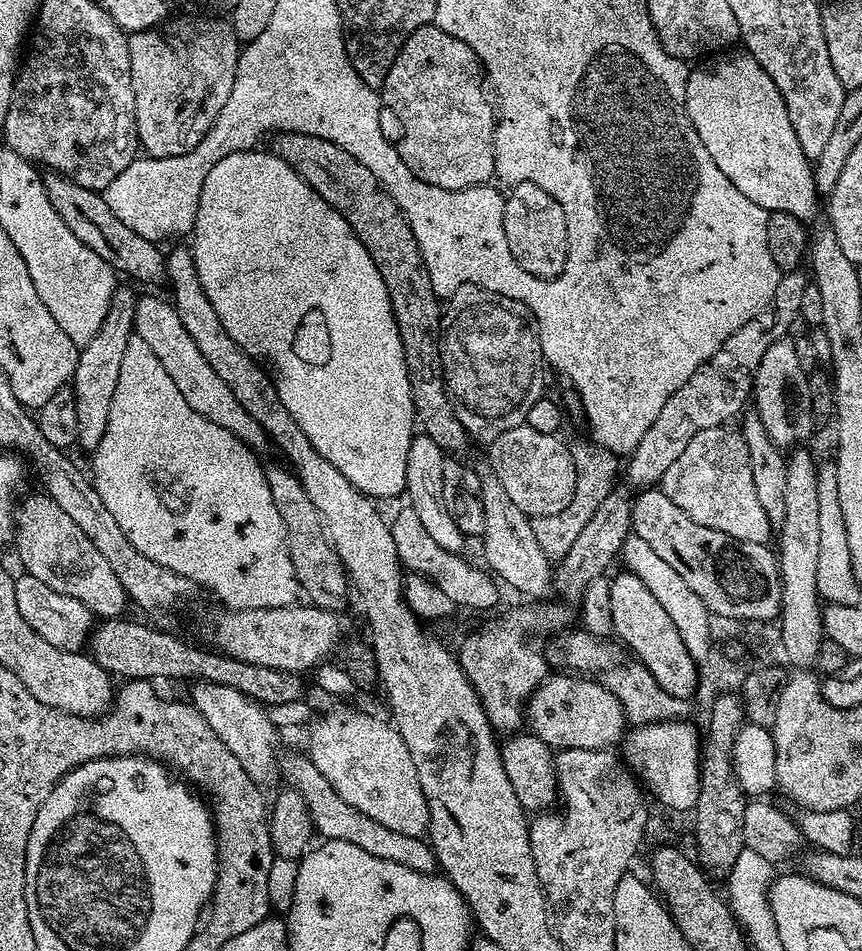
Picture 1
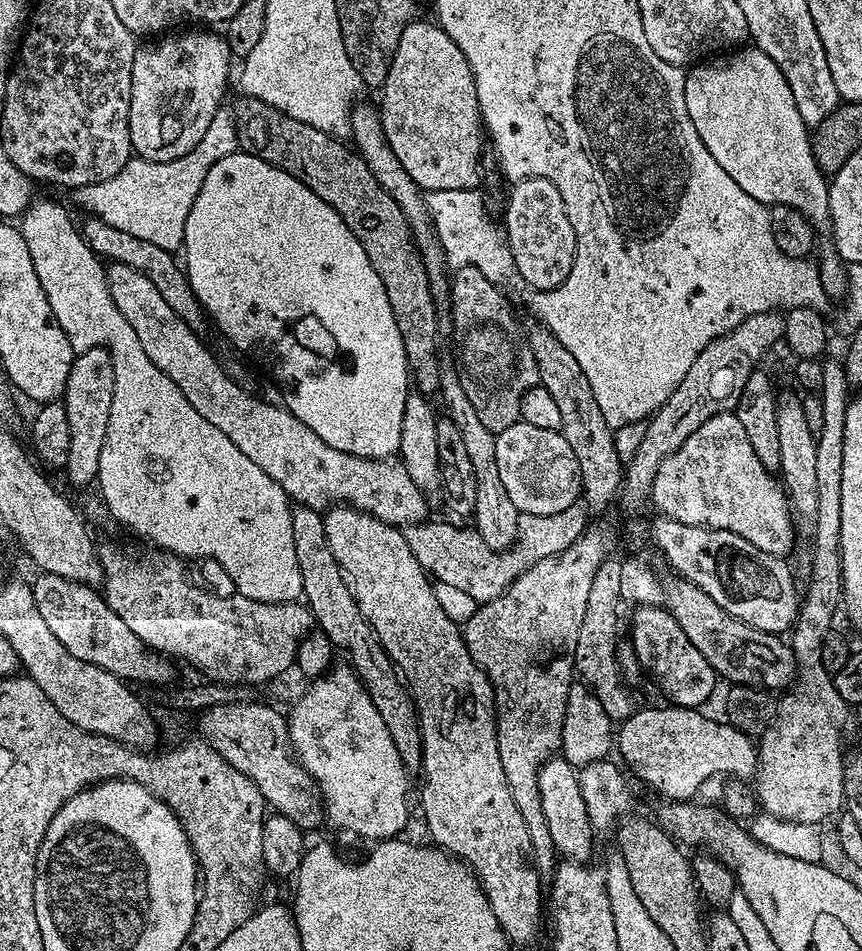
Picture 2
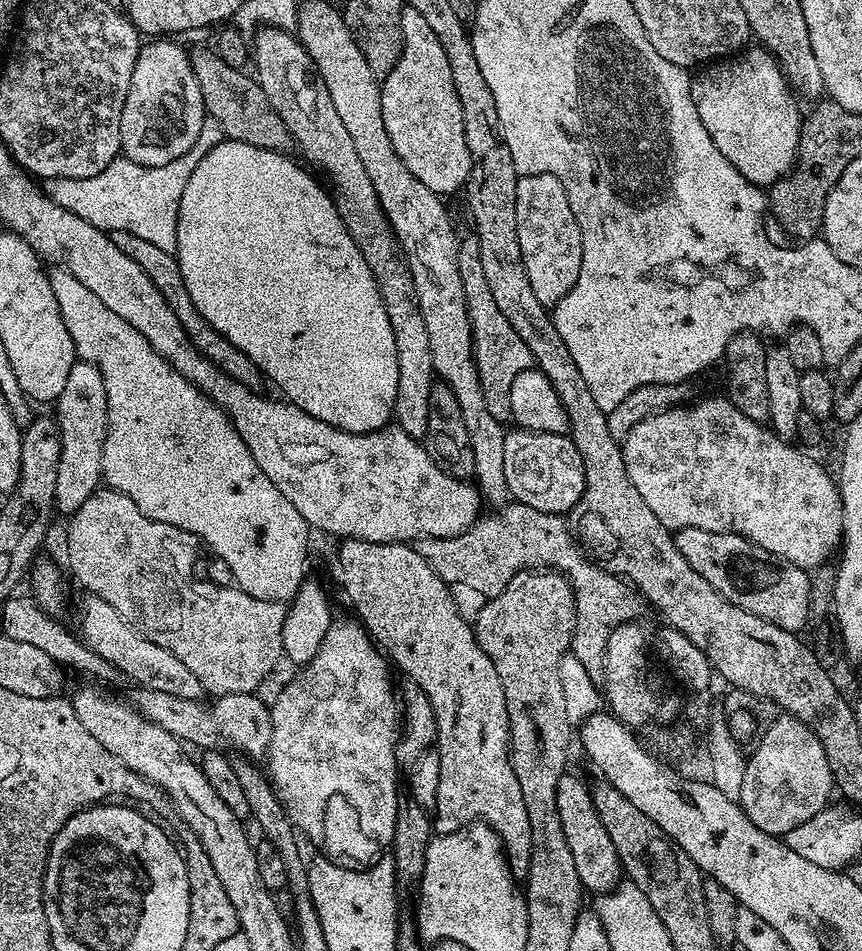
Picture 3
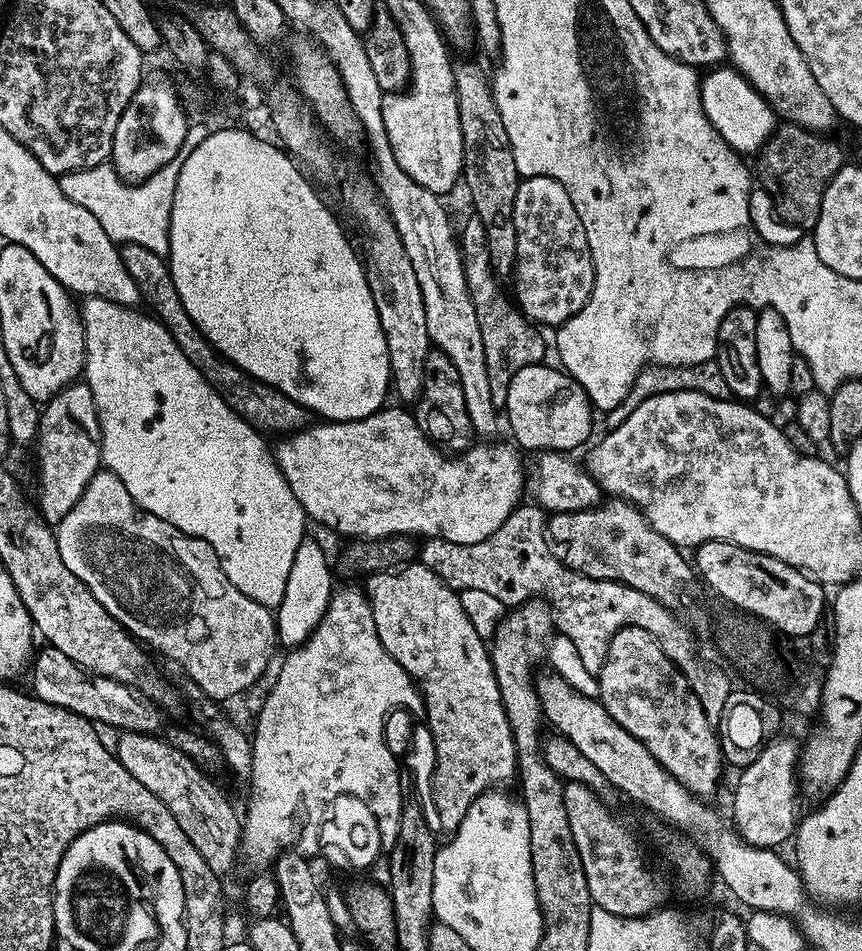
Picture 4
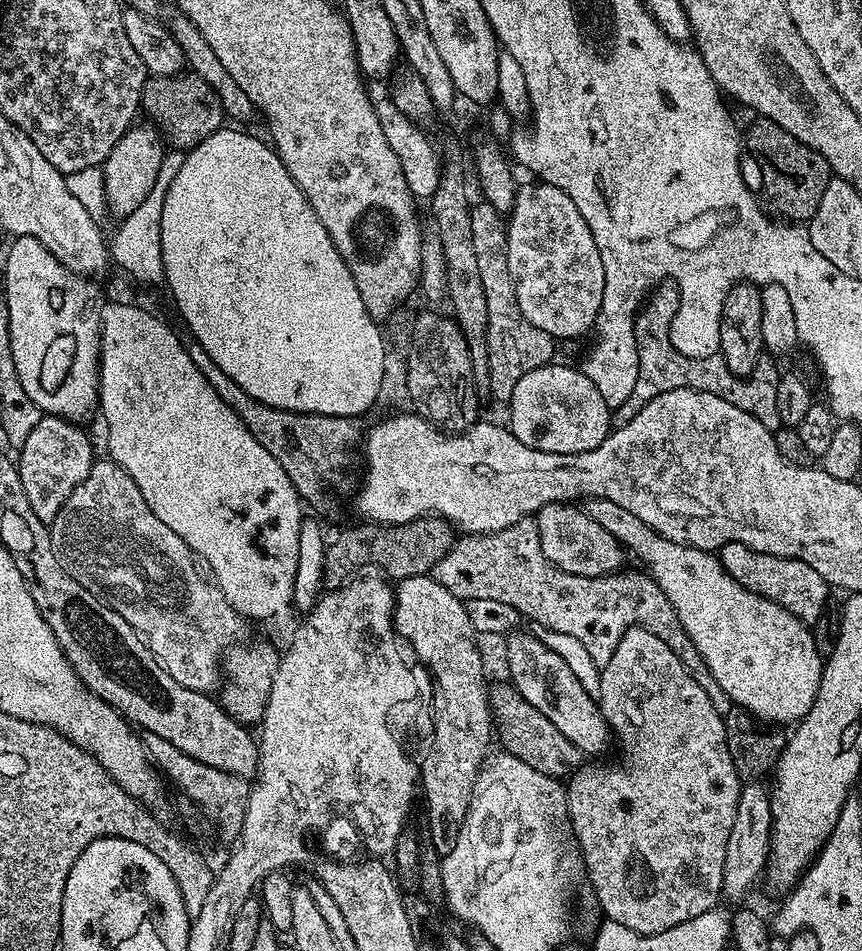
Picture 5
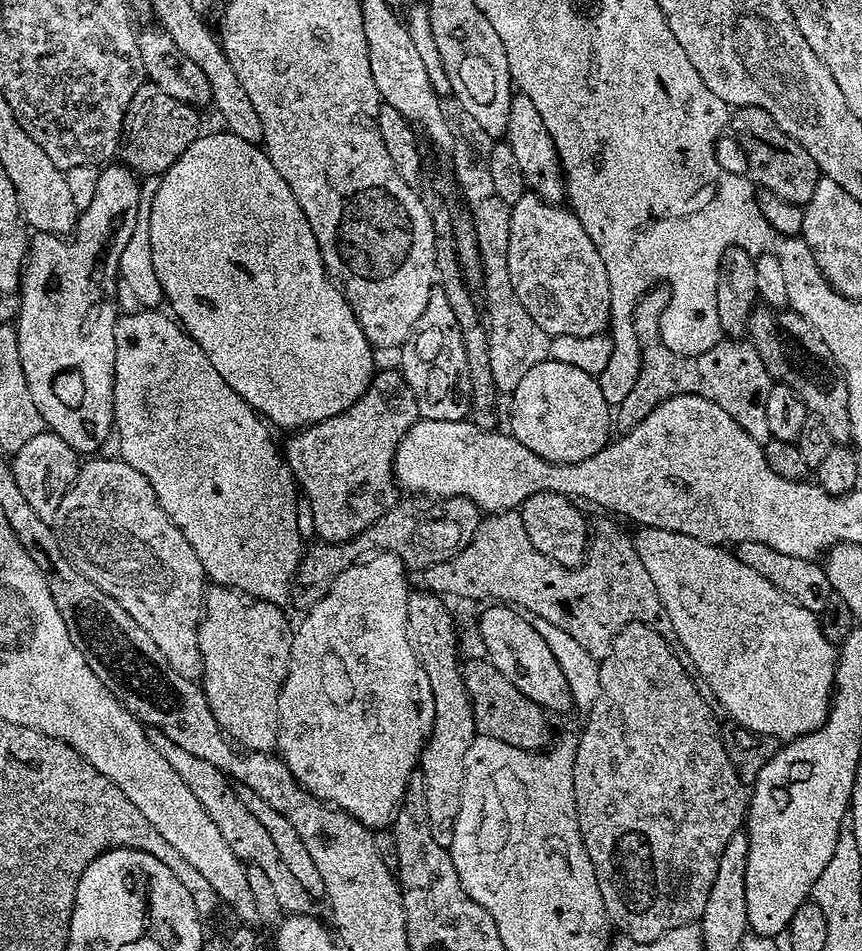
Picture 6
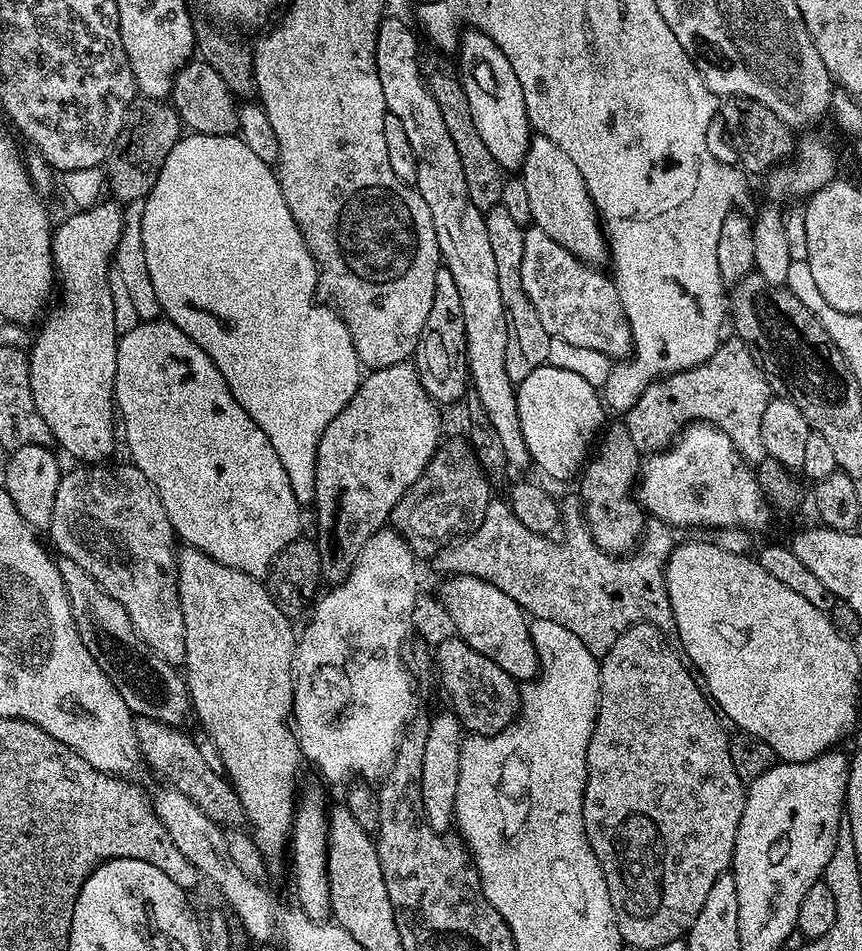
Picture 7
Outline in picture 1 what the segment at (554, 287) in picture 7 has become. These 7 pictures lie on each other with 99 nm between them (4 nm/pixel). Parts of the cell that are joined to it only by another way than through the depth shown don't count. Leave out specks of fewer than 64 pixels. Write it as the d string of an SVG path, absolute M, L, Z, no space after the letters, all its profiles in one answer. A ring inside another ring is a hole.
M534 182L513 184L509 192L512 193L507 193L504 201L504 229L516 264L543 280L562 274L568 253L566 214L562 214L562 206L542 186L534 186Z

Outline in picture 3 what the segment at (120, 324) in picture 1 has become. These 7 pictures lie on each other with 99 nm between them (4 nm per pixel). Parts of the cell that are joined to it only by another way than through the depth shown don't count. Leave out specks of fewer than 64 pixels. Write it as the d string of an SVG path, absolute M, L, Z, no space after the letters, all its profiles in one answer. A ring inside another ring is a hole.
M77 362L72 365L70 378L62 386L62 394L54 402L54 419L60 427L62 458L58 462L58 486L56 487L57 513L71 514L86 502L102 484L102 454L104 439L108 433L108 403L106 382L92 364Z

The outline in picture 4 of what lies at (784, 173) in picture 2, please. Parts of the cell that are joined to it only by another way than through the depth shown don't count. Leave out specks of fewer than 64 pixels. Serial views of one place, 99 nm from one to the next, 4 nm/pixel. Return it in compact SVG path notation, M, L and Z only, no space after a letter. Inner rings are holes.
M716 66L709 76L700 82L702 108L718 134L736 152L741 154L759 153L778 127L778 113L764 95L748 81L747 76L731 66Z

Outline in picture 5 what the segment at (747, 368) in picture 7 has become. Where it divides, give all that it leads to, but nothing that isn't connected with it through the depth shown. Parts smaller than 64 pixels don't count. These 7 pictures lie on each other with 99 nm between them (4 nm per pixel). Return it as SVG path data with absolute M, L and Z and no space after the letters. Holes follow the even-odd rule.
M663 287L652 289L650 295L641 303L636 319L632 321L632 342L634 351L638 354L638 378L634 378L634 390L630 390L630 398L622 402L614 410L614 420L617 425L628 424L646 402L658 398L658 394L666 394L668 388L693 388L714 394L718 398L726 398L726 402L734 402L738 410L746 410L746 414L754 414L762 422L762 426L770 429L781 427L778 418L778 382L782 375L781 369L776 369L777 361L771 355L761 355L756 369L748 376L735 376L726 366L720 355L706 358L690 358L679 352L668 337L670 324L670 304Z

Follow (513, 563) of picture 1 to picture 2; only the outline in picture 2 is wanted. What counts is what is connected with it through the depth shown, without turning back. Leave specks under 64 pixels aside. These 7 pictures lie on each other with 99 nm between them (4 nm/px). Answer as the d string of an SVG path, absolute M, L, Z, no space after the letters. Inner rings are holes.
M445 371L441 375L438 394L440 398L444 398L444 404L448 407L447 419L452 420L454 426L458 426L458 434L462 434L462 443L466 445L470 463L474 465L474 478L478 482L478 502L474 513L476 533L482 538L482 542L486 542L486 546L490 546L496 552L507 552L516 542L522 514L516 509L514 502L510 502L510 494L506 494L506 486L502 486L502 478L498 475L498 457L494 451L496 433L482 426L474 406L470 406L470 398L466 398L464 382L459 371Z

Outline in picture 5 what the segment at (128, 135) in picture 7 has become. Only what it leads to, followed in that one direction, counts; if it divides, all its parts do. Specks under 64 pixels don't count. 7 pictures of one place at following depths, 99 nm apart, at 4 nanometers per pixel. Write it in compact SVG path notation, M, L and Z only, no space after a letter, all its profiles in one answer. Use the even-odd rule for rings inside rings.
M195 74L151 76L144 81L142 108L175 149L191 150L219 131L225 121L224 108L213 88Z

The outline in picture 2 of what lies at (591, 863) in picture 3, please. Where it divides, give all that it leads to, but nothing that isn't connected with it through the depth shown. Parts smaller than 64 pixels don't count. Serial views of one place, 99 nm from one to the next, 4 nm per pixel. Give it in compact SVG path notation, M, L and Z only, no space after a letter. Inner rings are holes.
M550 759L540 767L538 794L542 798L542 812L546 814L546 826L550 826L550 838L557 853L573 864L587 864L593 859L594 829L590 814L586 814L586 802L582 798L577 769L572 769L566 761L560 759Z

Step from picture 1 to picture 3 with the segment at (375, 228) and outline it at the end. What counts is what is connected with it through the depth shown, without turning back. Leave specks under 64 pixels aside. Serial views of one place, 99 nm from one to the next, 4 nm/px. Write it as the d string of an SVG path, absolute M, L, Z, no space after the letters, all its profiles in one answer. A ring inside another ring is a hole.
M211 47L191 49L190 55L194 61L192 69L202 90L205 113L219 122L227 139L282 153L287 153L288 147L293 147L292 135L286 130L282 118L278 118L274 106L270 106L262 86L255 78L243 76L245 73L241 69L228 66Z

